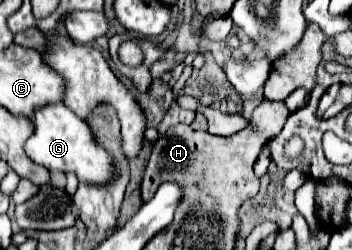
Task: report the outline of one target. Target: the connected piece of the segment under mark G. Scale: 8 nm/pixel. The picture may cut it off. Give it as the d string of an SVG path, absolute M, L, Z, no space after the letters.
M49 103L37 107L33 113L33 125L35 133L27 139L25 151L35 163L63 173L73 171L83 183L107 183L113 177L113 157L95 143L87 123L79 115L73 115L67 105Z

